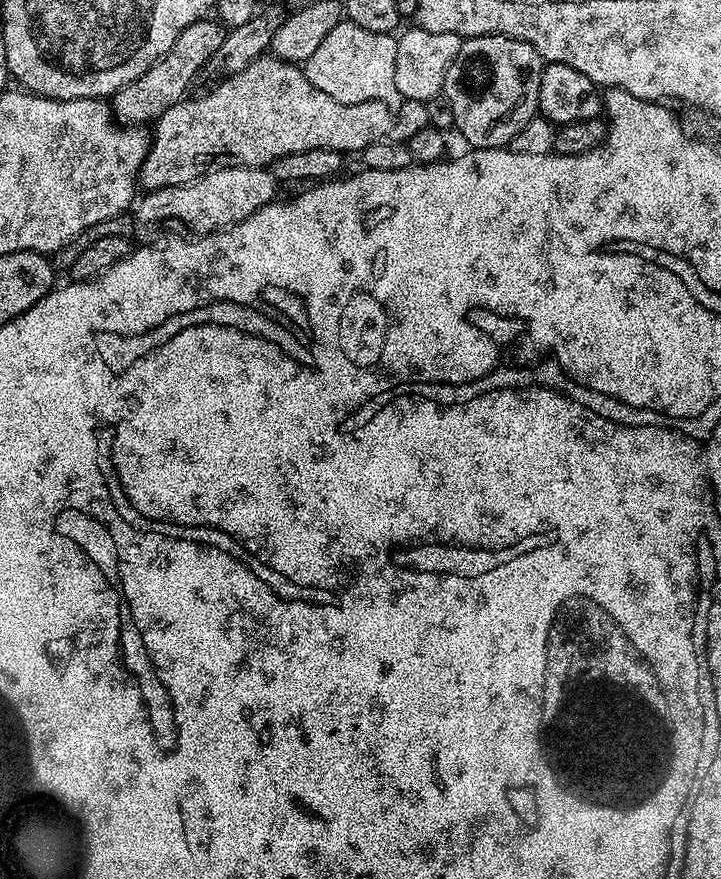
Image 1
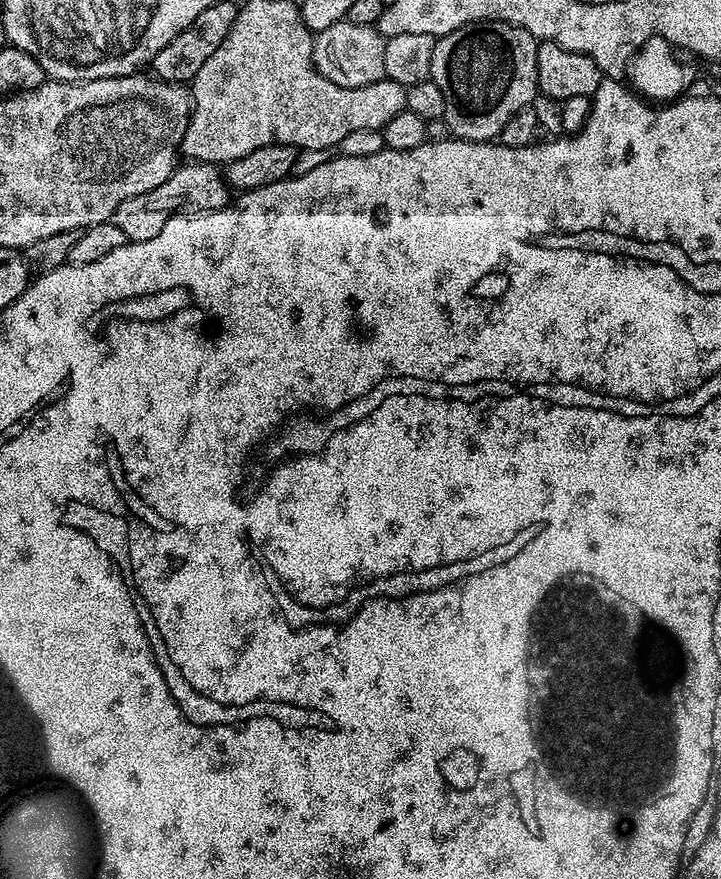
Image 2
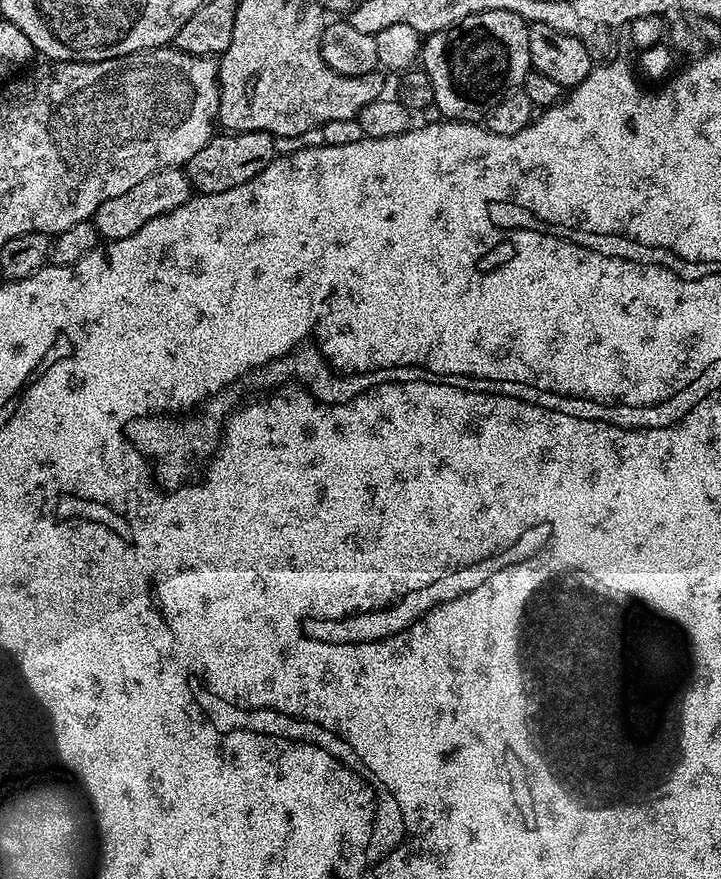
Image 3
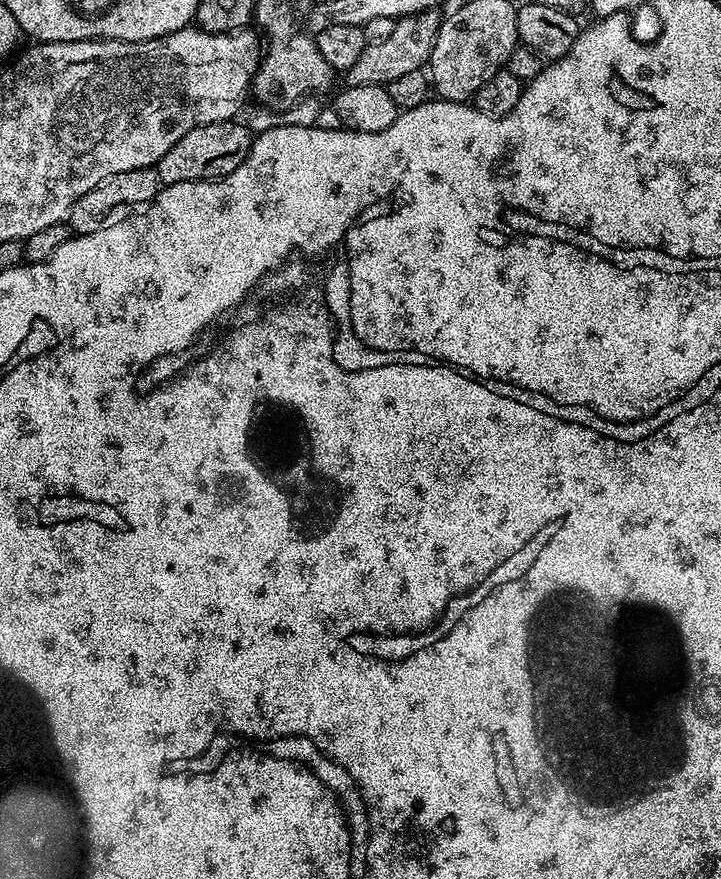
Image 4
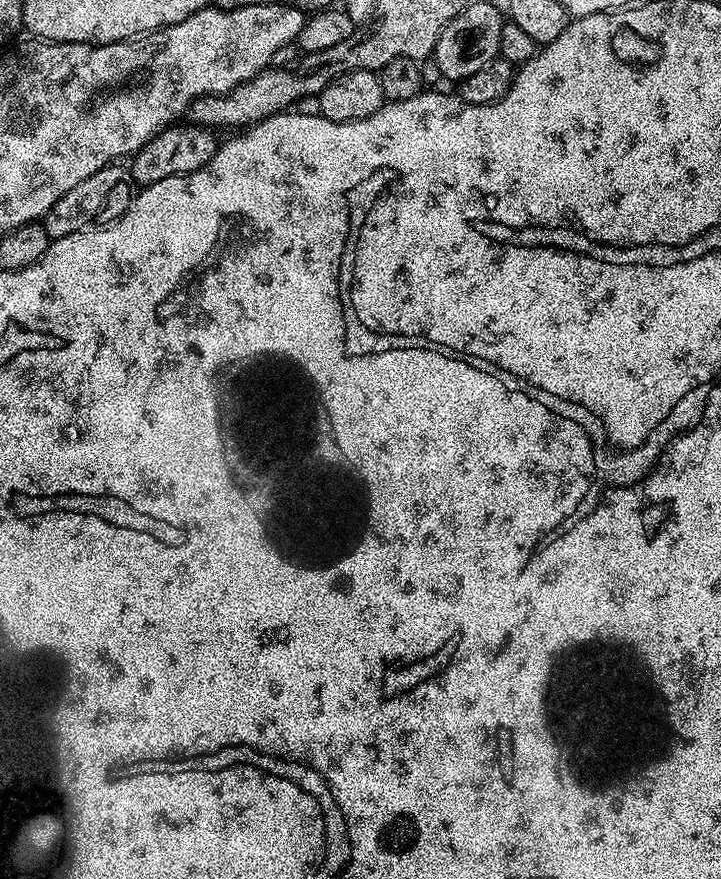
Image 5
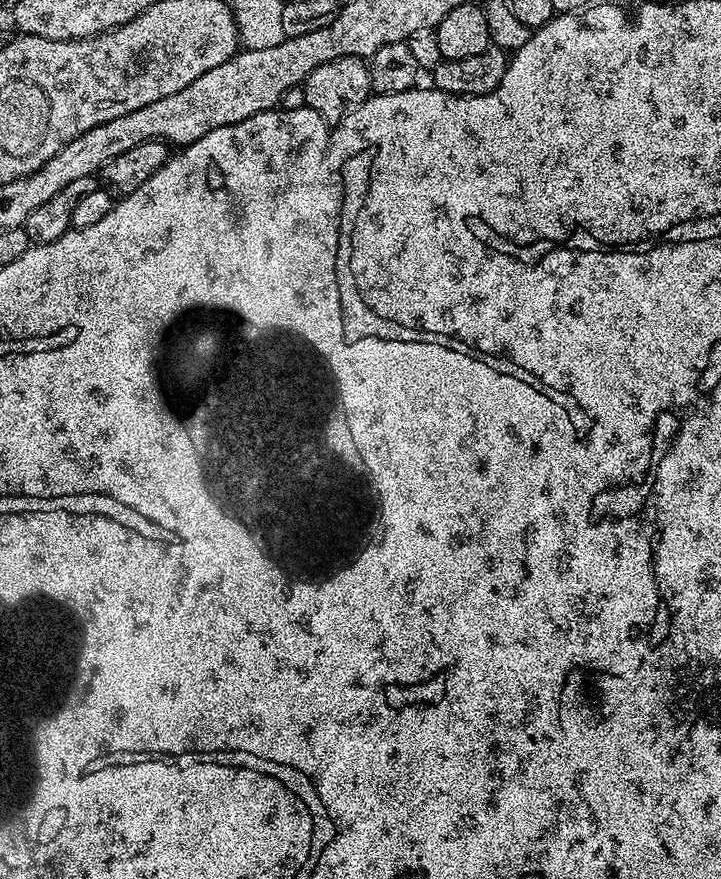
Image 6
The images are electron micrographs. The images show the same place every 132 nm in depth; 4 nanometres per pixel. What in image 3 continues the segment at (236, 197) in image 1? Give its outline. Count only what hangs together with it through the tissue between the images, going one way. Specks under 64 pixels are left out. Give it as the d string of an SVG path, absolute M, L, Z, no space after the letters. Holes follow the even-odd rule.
M184 168L158 170L150 174L150 178L142 178L142 182L138 182L138 186L133 186L131 190L126 190L126 194L118 194L118 198L110 198L110 202L102 202L102 206L98 206L98 210L92 215L91 221L105 241L130 238L130 234L142 230L146 222L178 210L178 206L192 199L193 195L194 189Z

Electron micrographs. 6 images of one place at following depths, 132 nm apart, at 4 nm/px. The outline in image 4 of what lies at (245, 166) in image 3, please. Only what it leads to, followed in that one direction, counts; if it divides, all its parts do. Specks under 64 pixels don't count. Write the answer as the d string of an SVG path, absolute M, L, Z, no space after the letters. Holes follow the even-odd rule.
M233 118L222 122L210 122L206 126L194 126L190 134L182 134L176 145L154 165L161 185L195 180L217 180L242 166L252 150L254 136L247 123Z

